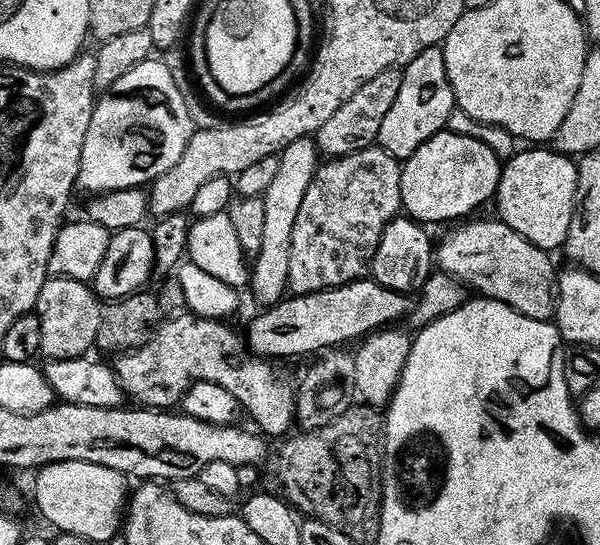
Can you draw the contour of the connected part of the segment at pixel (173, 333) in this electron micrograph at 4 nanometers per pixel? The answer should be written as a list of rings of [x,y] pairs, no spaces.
[[[184,315],[173,316],[176,317],[173,321],[171,321],[171,319],[165,320],[163,324],[161,324],[160,328],[157,329],[156,334],[150,339],[150,343],[146,343],[140,349],[134,350],[133,353],[123,354],[123,356],[117,360],[120,362],[115,362],[114,368],[116,370],[116,374],[120,376],[120,385],[124,388],[125,394],[127,394],[131,400],[133,397],[133,399],[136,400],[133,402],[135,402],[137,406],[146,409],[154,409],[157,411],[172,411],[175,410],[181,402],[183,402],[184,396],[190,391],[190,387],[194,383],[202,383],[203,381],[206,383],[218,383],[218,387],[226,387],[226,391],[230,391],[230,395],[234,395],[237,406],[239,406],[243,412],[245,409],[245,411],[248,412],[258,424],[260,424],[258,429],[261,434],[267,435],[269,438],[287,438],[289,434],[293,432],[294,426],[296,425],[296,389],[294,388],[294,385],[291,385],[291,383],[288,382],[287,375],[284,373],[279,373],[279,371],[272,366],[275,364],[273,364],[271,360],[253,355],[246,344],[245,338],[241,336],[241,334],[239,337],[239,335],[236,334],[230,326],[228,326],[230,324],[225,323],[223,320],[212,320],[210,318],[200,318],[193,315],[185,315],[186,317],[180,316]]]

